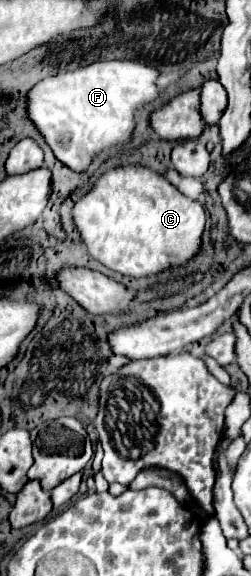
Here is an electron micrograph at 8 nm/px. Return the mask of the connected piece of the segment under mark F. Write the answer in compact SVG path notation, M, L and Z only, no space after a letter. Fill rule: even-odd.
M104 60L90 66L76 68L72 72L62 72L38 82L28 98L30 98L30 120L44 134L48 146L56 154L56 158L66 164L70 170L84 174L94 158L108 150L112 144L126 144L132 140L136 128L136 112L140 106L154 102L160 96L160 88L156 86L160 72L156 68L144 66L134 60Z

